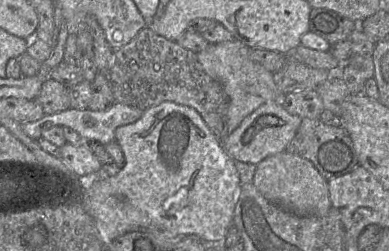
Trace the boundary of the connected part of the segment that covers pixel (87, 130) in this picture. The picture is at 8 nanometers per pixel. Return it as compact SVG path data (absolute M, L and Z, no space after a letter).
M115 102L101 111L69 108L53 115L44 115L34 122L23 123L22 127L29 137L37 141L50 127L69 127L82 139L93 140L105 146L115 142L115 131L119 126L136 122L143 113L144 110L137 107Z

